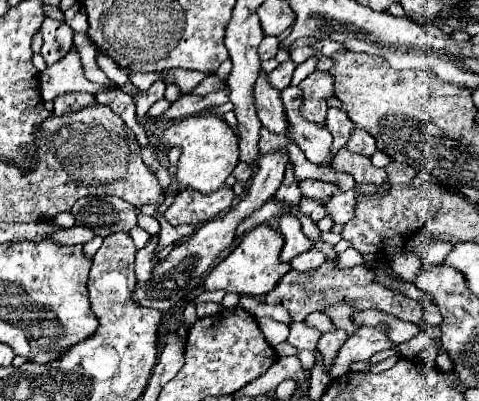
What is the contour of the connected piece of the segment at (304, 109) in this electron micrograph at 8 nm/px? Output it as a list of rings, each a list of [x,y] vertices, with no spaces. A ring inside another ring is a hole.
[[[313,72],[309,74],[299,88],[303,90],[303,102],[299,108],[299,114],[307,122],[315,124],[325,124],[325,114],[327,114],[327,100],[335,96],[333,92],[333,76],[329,72]]]

